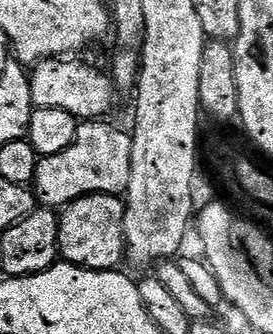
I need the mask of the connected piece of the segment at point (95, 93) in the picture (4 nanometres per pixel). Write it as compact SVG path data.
M79 58L41 60L30 73L31 102L35 108L69 110L80 122L101 120L115 104L117 89L106 71L98 72L91 64L82 64Z

